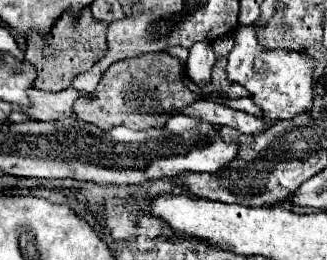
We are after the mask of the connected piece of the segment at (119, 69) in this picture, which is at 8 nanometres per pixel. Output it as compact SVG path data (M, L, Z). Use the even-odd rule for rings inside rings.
M159 51L159 53L145 53L145 55L117 61L101 77L101 83L97 85L93 99L89 101L79 99L75 103L75 113L83 121L103 131L109 131L117 125L145 131L153 127L161 129L173 113L183 111L185 107L189 107L199 99L205 99L205 97L193 93L185 85L183 63L177 57L165 51Z

